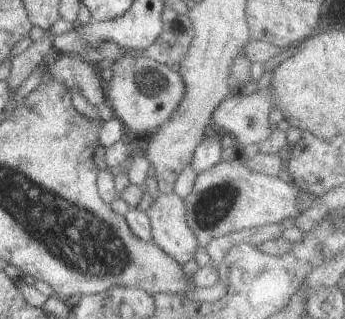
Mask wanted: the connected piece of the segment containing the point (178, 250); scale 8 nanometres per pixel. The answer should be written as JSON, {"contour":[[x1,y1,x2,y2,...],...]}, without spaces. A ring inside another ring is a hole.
{"contour":[[174,191,158,194,146,209,151,241,179,264,193,259,195,235,186,225,183,199]]}

